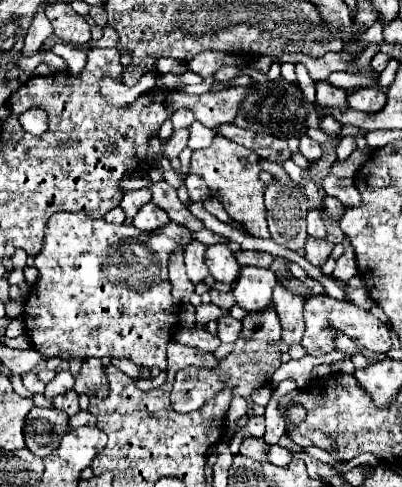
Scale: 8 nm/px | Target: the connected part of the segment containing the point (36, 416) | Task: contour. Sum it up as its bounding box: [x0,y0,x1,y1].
[25,407,69,457]

